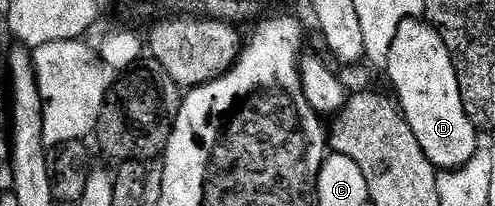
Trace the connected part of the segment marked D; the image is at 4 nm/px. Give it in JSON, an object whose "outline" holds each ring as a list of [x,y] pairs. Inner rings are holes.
{"outline":[[[420,17],[404,19],[390,45],[386,64],[388,79],[396,90],[400,112],[414,131],[422,153],[437,169],[455,171],[477,152],[478,128],[466,117],[458,89],[458,77],[450,53],[431,23]]]}

